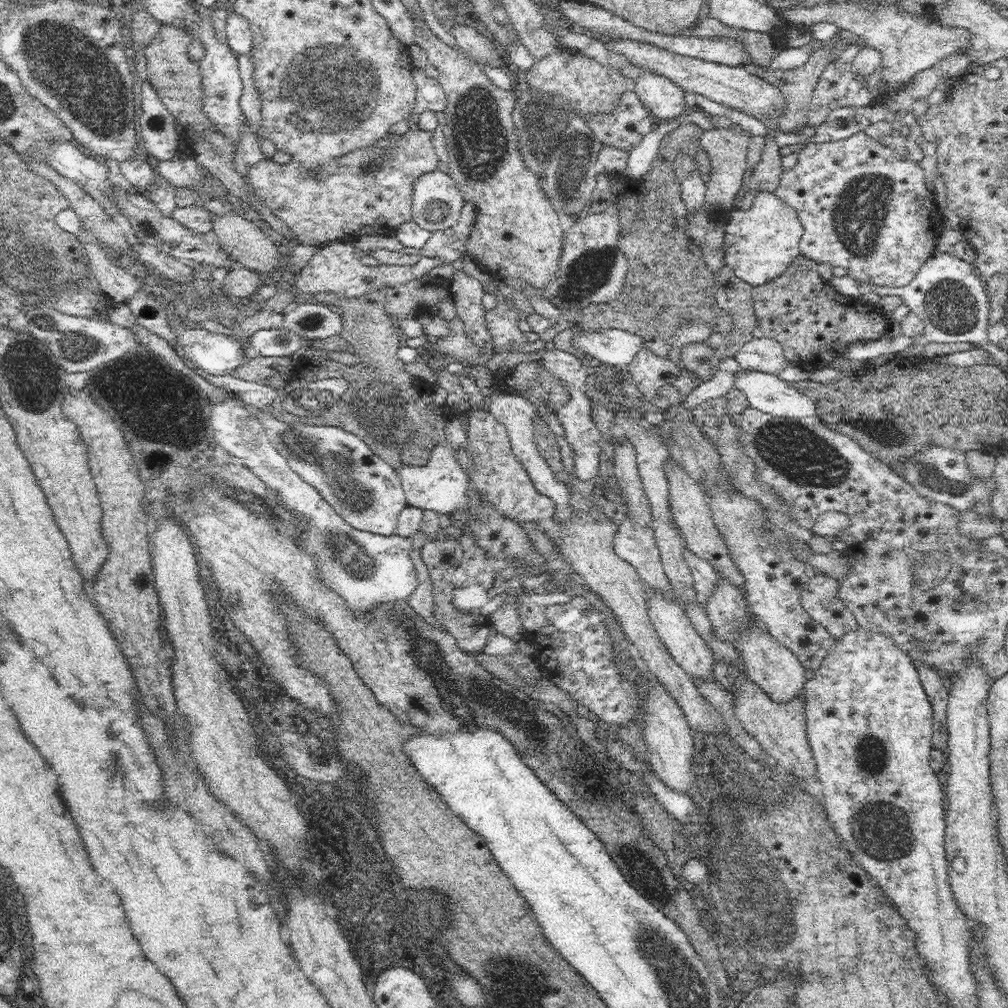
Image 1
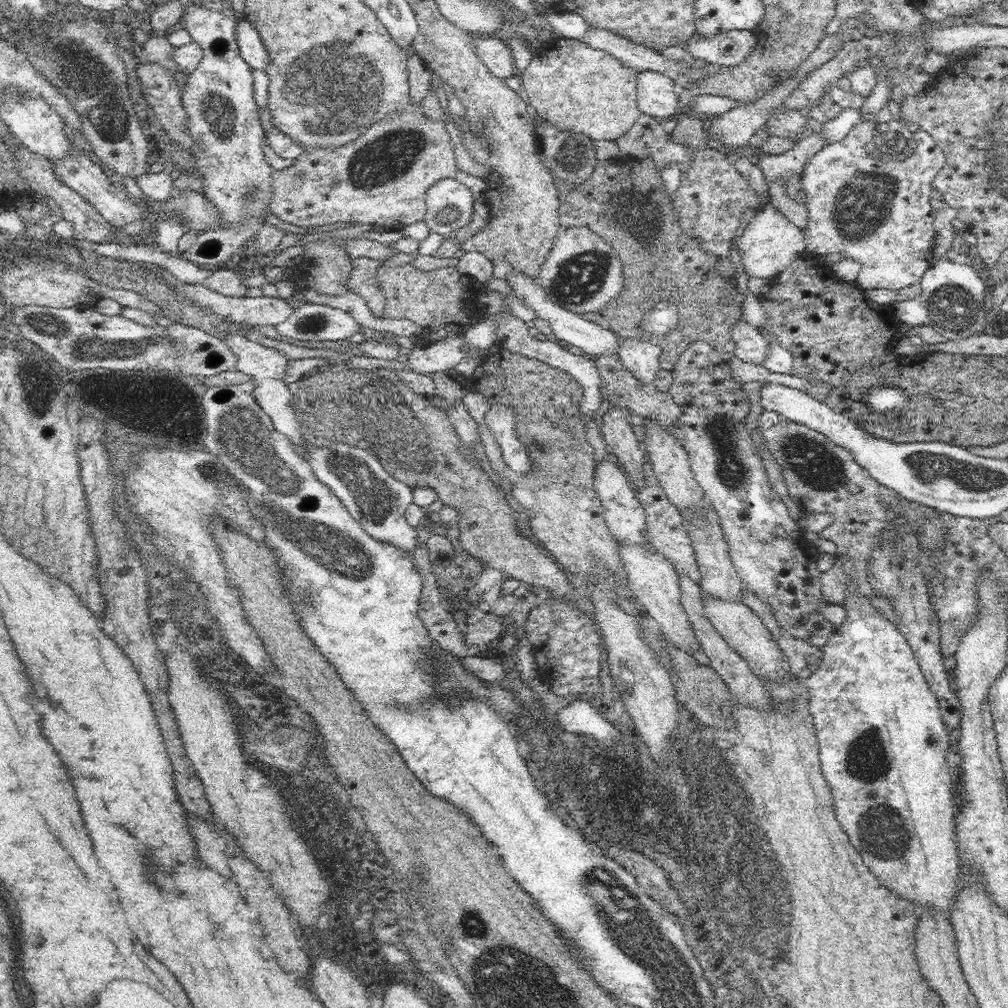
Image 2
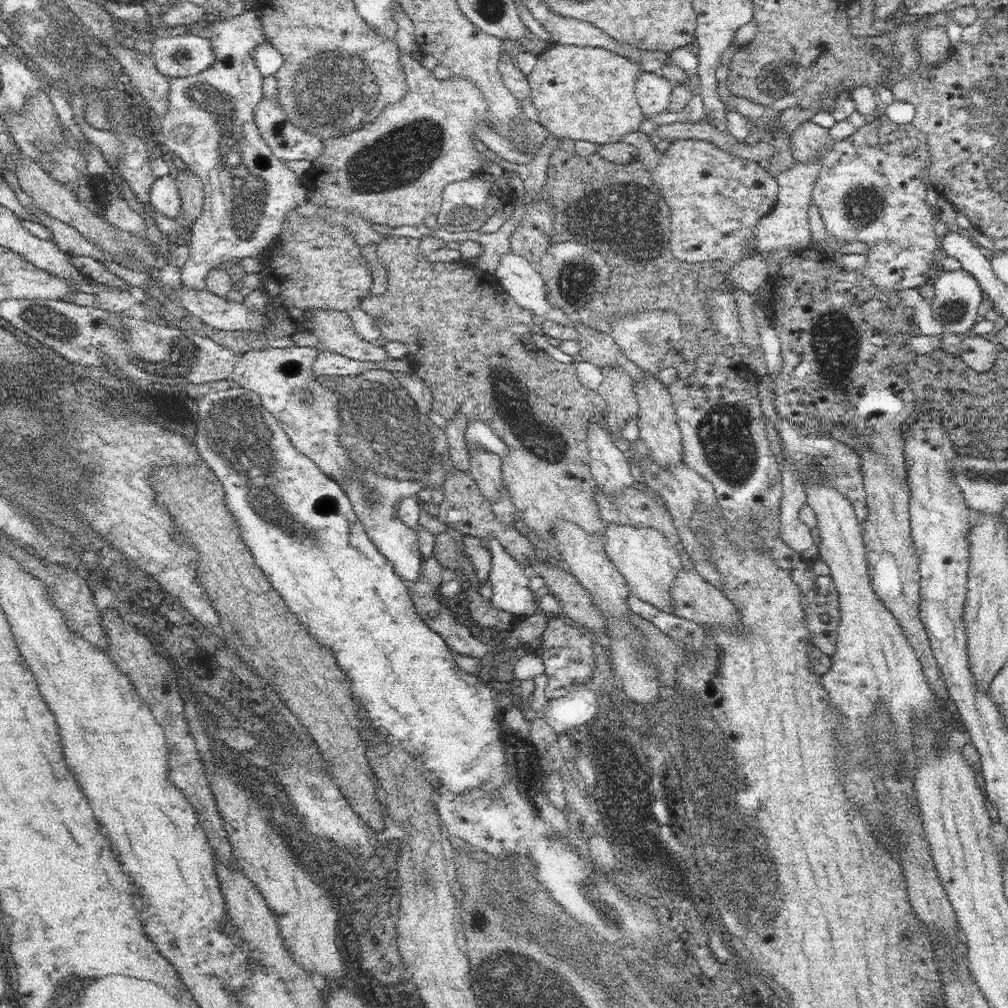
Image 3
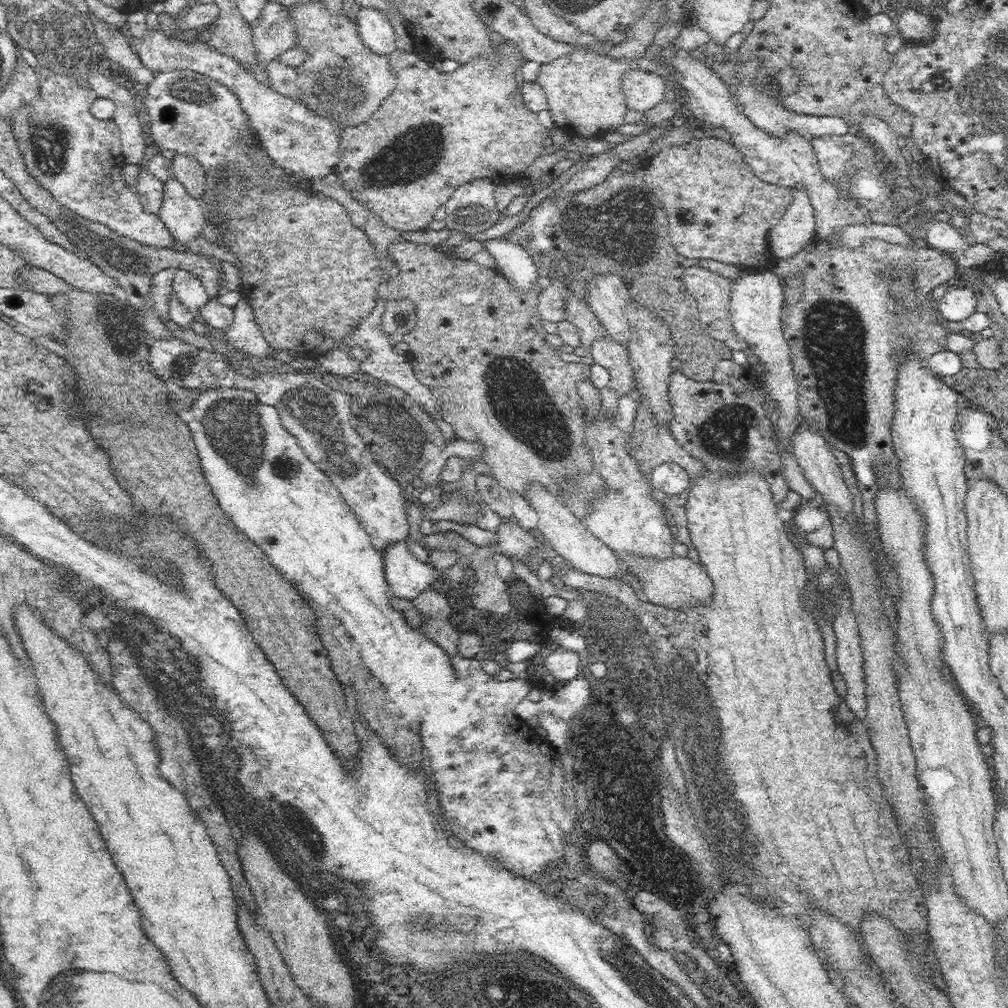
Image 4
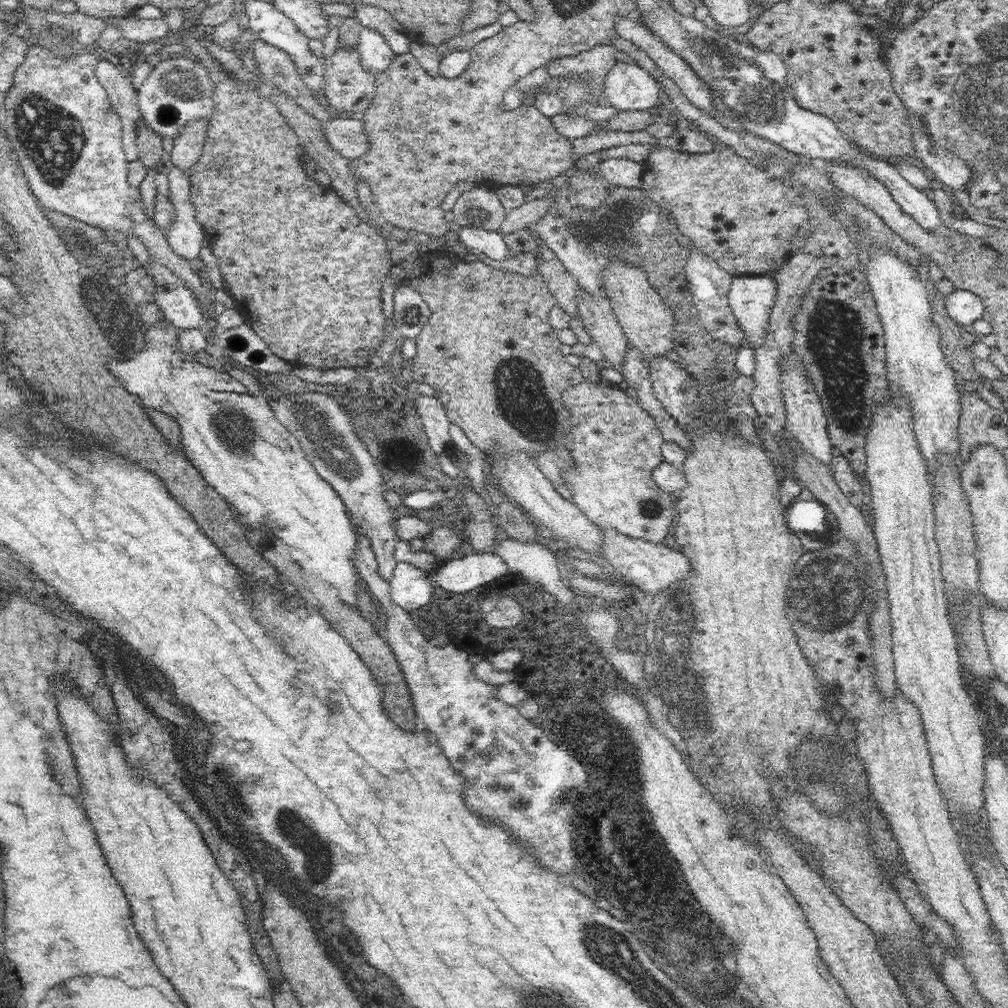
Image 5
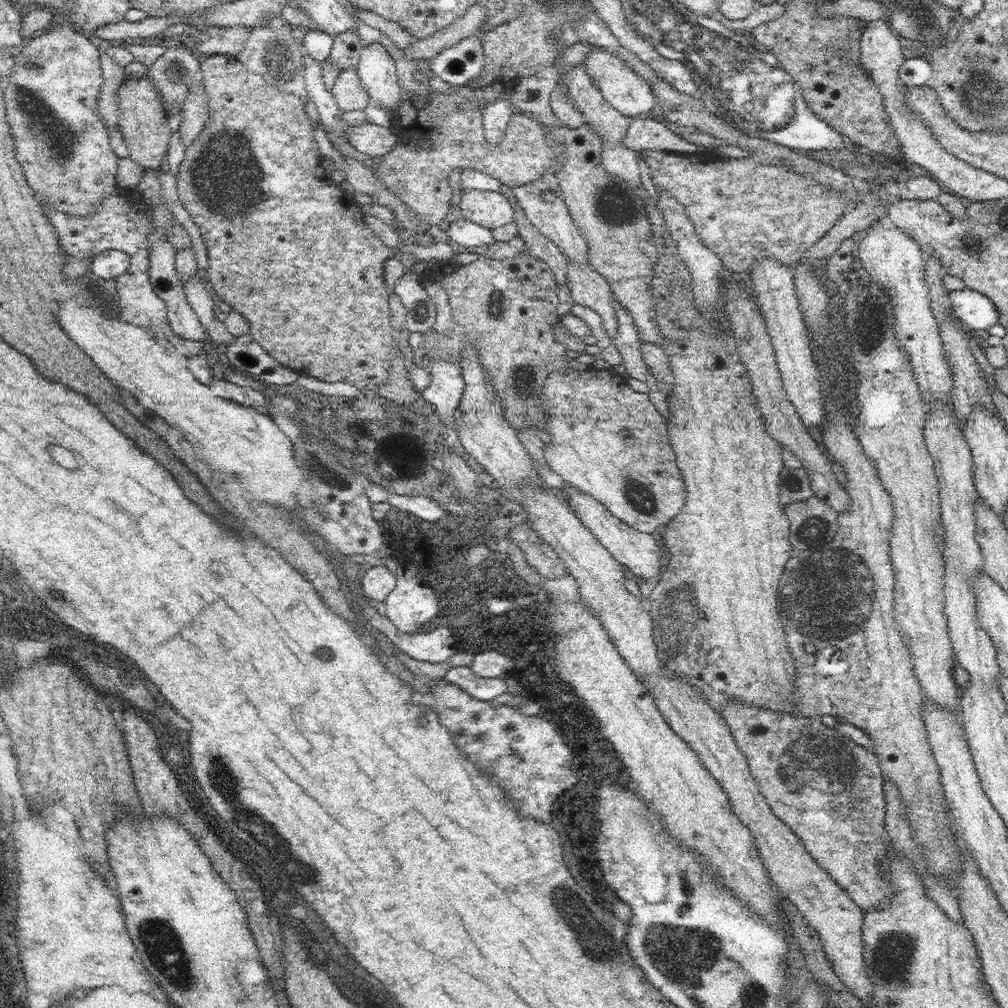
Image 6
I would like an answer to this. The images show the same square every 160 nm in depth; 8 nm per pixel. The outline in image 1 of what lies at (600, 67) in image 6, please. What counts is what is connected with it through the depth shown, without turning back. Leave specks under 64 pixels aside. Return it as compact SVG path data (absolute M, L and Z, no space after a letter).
M642 73L635 82L633 92L656 121L680 117L684 112L685 94L682 87L663 74Z

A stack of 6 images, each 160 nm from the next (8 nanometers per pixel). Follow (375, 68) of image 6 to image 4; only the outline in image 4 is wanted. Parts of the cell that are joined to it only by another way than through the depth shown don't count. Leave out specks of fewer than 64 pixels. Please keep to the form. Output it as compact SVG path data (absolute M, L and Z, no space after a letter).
M361 7L356 19L358 34L365 48L379 55L389 55L396 50L394 27L382 11Z

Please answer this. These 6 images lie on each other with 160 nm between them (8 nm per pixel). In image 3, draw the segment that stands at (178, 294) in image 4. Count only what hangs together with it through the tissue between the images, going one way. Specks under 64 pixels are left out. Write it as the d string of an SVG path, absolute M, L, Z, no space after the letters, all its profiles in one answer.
M256 6L232 18L218 20L216 17L210 26L209 37L213 65L197 75L170 78L168 110L160 118L163 153L180 157L187 168L198 175L205 190L202 214L190 228L189 258L181 267L182 284L189 290L206 289L205 280L210 270L227 260L262 256L264 250L281 236L284 216L307 201L308 185L272 154L254 122L254 108L264 97L264 76L251 54L256 45L268 41L260 24L259 10Z

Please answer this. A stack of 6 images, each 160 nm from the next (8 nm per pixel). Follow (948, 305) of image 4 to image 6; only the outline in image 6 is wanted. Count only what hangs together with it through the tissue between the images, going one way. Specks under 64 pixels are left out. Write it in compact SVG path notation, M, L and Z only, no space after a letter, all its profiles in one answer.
M968 288L952 290L950 301L956 320L970 331L988 330L1000 324L1000 316L992 299L980 292Z

